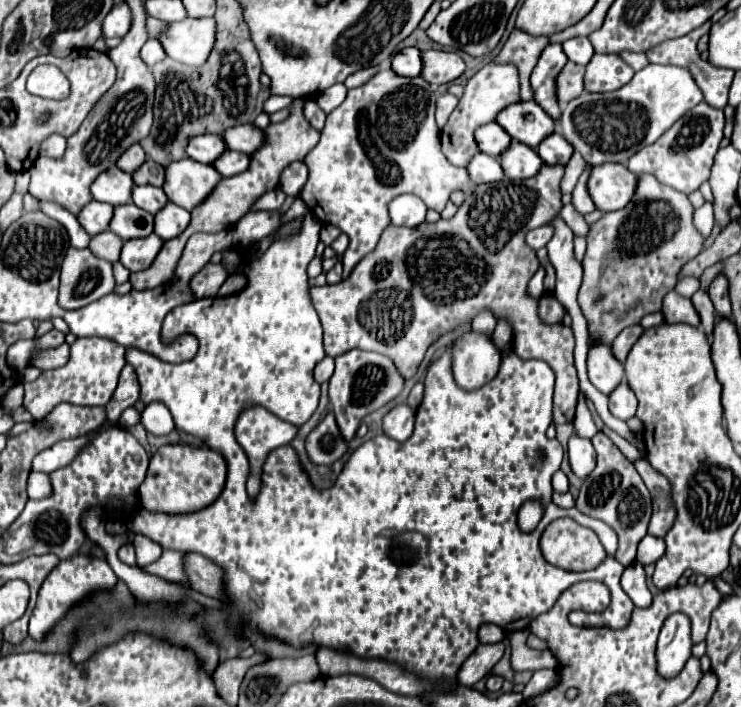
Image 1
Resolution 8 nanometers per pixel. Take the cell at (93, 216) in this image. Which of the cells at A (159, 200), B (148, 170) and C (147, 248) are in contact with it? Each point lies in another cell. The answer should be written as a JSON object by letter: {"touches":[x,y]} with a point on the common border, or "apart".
{"A":"apart","B":"apart","C":"apart"}

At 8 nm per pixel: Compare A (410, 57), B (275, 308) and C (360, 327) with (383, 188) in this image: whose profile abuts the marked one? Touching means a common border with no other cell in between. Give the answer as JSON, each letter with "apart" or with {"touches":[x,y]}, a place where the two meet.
{"A":{"touches":[401,74]},"B":{"touches":[316,217]},"C":{"touches":[367,254]}}

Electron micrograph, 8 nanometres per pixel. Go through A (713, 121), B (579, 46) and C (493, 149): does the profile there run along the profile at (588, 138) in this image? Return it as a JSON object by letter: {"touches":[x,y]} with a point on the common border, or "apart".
{"A":{"touches":[664,132]},"B":"apart","C":"apart"}

